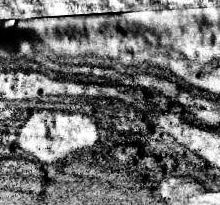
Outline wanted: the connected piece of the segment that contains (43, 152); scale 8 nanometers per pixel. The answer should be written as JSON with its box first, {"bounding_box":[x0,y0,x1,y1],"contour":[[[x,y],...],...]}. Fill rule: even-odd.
{"bounding_box":[19,111,99,165],"contour":[[[35,111],[19,129],[19,145],[37,161],[51,165],[63,161],[69,153],[93,149],[99,143],[99,123],[85,113],[67,111]]]}

